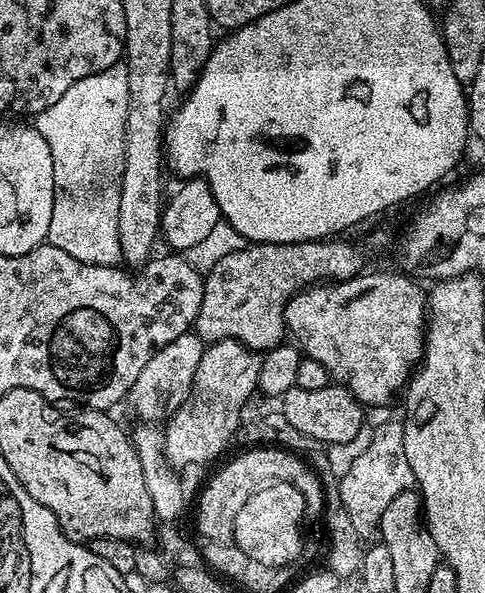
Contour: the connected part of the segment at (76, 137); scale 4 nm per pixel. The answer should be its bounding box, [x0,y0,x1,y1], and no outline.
[36,63,128,266]

